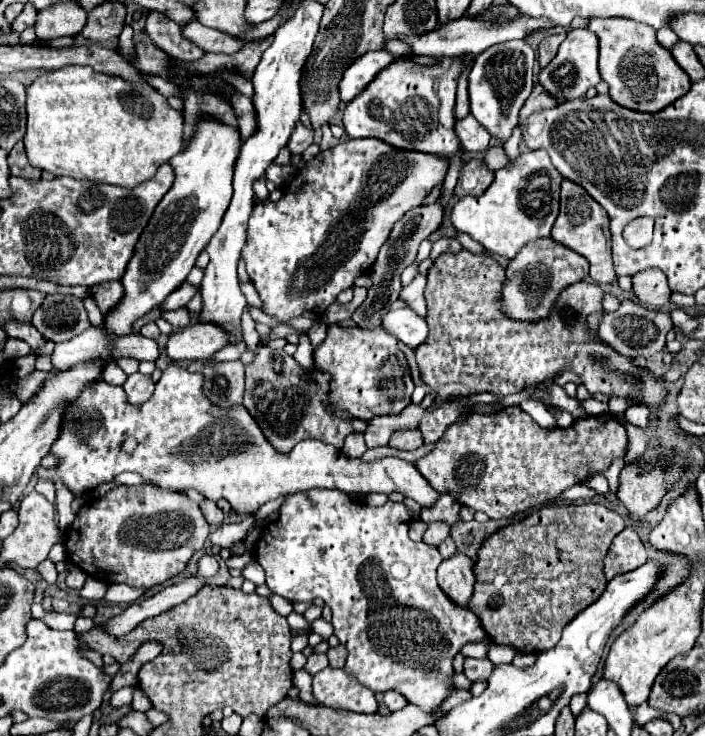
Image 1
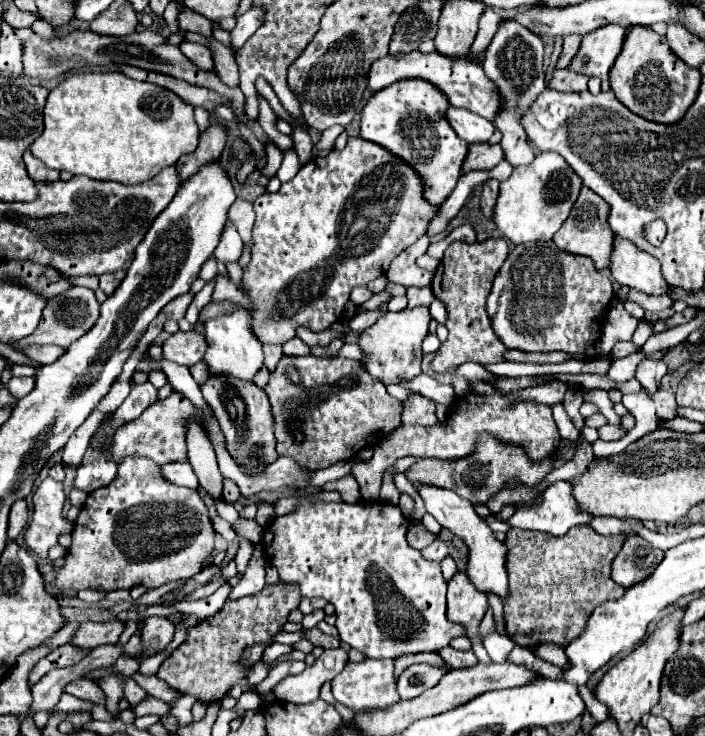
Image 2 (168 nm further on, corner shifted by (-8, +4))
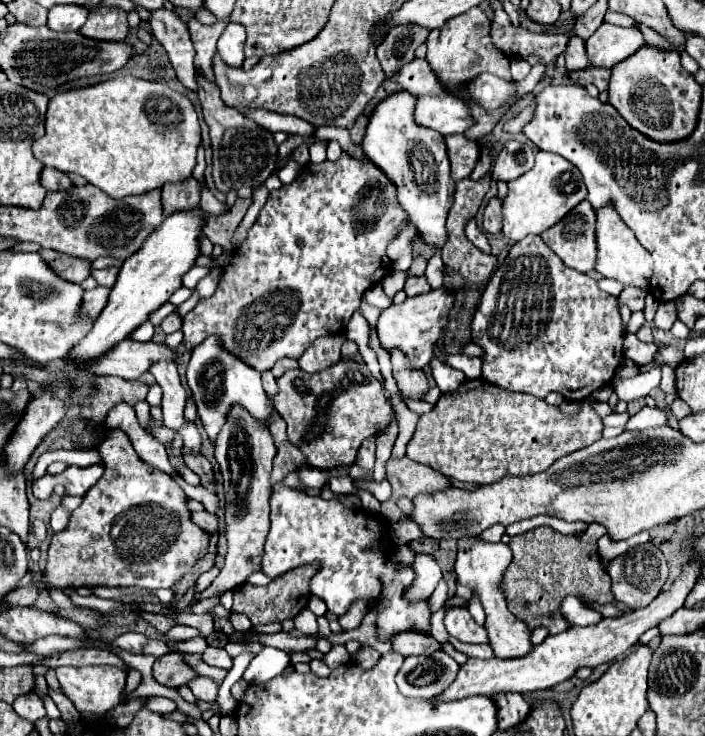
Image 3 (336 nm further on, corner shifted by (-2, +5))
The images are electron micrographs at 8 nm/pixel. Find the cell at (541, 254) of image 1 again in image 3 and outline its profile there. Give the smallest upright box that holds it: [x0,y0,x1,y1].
[471,235,623,401]

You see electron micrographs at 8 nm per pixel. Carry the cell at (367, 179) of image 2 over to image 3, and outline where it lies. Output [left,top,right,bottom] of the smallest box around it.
[183,153,409,371]

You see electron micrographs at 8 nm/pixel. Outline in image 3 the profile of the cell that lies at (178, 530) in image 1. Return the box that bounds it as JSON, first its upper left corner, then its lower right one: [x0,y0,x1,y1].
[7,429,209,605]

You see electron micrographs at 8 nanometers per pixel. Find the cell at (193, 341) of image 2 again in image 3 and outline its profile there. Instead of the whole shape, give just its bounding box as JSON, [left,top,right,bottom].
[91,339,177,379]

